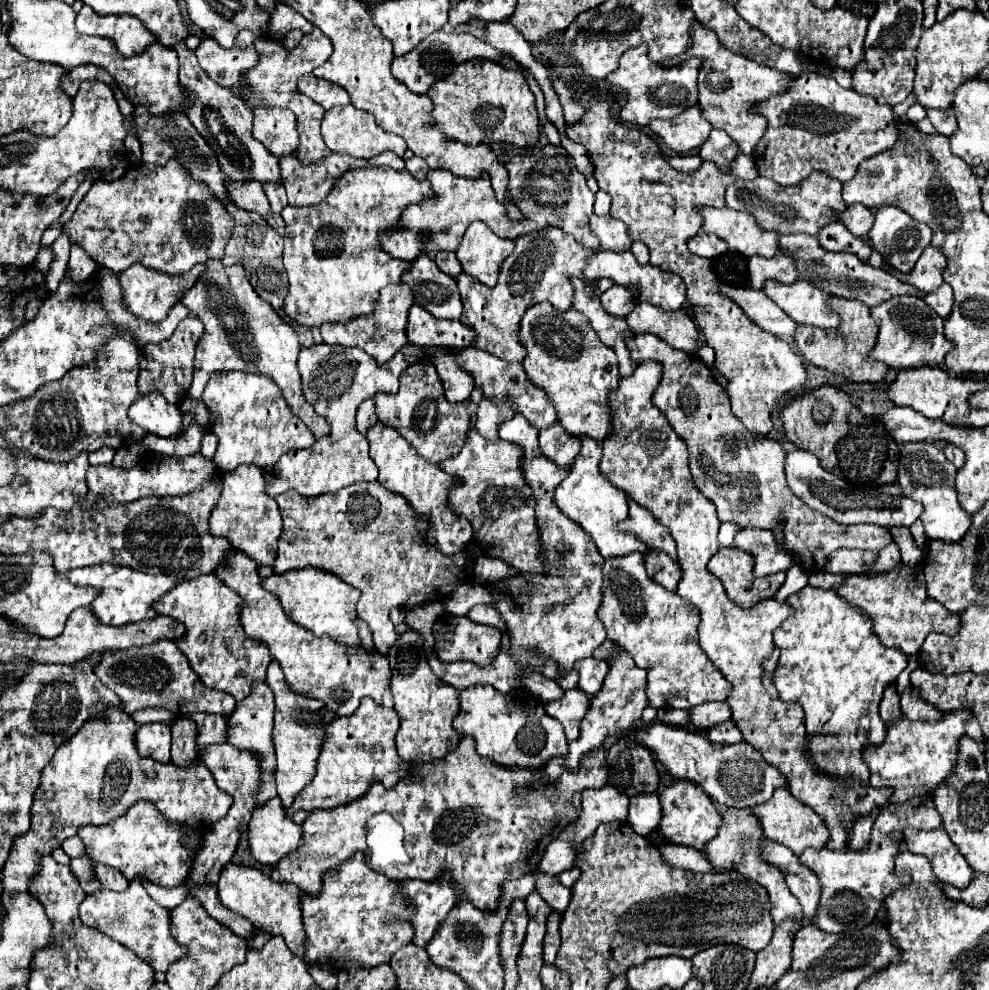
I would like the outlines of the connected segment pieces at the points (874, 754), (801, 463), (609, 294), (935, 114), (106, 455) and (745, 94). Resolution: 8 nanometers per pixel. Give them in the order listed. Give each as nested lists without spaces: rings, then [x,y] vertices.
[[[956,711],[948,713],[938,723],[910,721],[906,717],[890,721],[884,743],[864,749],[864,763],[870,767],[870,785],[876,789],[892,789],[890,803],[904,803],[912,797],[930,795],[936,785],[950,775],[958,755],[958,739],[964,735],[964,723],[970,717],[968,711]]]
[[[796,449],[786,455],[786,481],[792,493],[814,511],[820,511],[822,515],[828,515],[836,523],[842,525],[854,525],[854,523],[876,523],[882,527],[892,525],[906,525],[910,527],[922,513],[920,503],[908,499],[902,495],[898,483],[890,483],[884,487],[870,487],[870,489],[858,489],[844,479],[828,473],[818,463],[816,455],[812,451]]]
[[[612,285],[606,293],[600,295],[600,301],[610,315],[618,315],[618,317],[626,317],[636,305],[634,295],[620,285]]]
[[[928,109],[928,119],[934,125],[934,129],[946,137],[950,137],[958,127],[954,111],[932,111],[932,109]]]
[[[104,447],[104,451],[92,452],[92,455],[88,455],[88,461],[90,465],[108,465],[112,461],[112,449]]]
[[[696,21],[691,30],[693,43],[686,52],[687,56],[699,58],[702,61],[700,77],[698,77],[698,105],[702,117],[714,127],[726,131],[740,147],[742,153],[752,155],[756,143],[766,131],[766,123],[760,115],[754,111],[756,101],[766,101],[772,95],[780,95],[788,89],[790,75],[780,73],[776,69],[758,65],[750,59],[744,59],[742,55],[732,55],[711,29],[704,27]]]

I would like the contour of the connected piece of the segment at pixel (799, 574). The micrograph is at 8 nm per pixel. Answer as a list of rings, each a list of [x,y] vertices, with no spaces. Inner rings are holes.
[[[796,563],[788,569],[788,575],[786,575],[786,581],[784,585],[780,587],[780,591],[774,595],[776,599],[786,599],[788,595],[800,591],[802,587],[808,585],[808,575],[804,571],[800,571],[800,567],[796,567]]]

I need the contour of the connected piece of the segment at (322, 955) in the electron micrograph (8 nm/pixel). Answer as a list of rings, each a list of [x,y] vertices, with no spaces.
[[[360,853],[340,863],[338,869],[326,873],[318,895],[302,895],[300,909],[306,931],[306,963],[324,963],[336,969],[344,963],[376,967],[388,963],[390,955],[408,945],[414,935],[406,901],[398,895],[398,881],[366,867],[364,855]]]

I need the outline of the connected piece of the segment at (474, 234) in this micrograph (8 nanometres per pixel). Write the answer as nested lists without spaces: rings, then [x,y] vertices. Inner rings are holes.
[[[474,221],[464,233],[460,247],[456,249],[456,257],[462,263],[464,273],[488,287],[494,287],[500,275],[500,265],[512,251],[512,239],[502,239],[494,235],[486,223]]]

